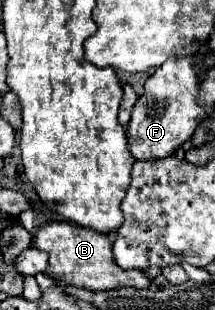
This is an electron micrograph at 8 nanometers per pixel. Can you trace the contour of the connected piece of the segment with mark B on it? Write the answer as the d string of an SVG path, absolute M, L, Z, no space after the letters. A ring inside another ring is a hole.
M48 222L38 228L34 234L34 248L48 252L48 268L44 270L56 282L64 282L66 286L88 288L88 290L112 290L118 286L134 286L144 288L150 284L148 276L140 270L122 270L114 262L112 240L106 234L100 234L90 228L82 228L70 222Z

